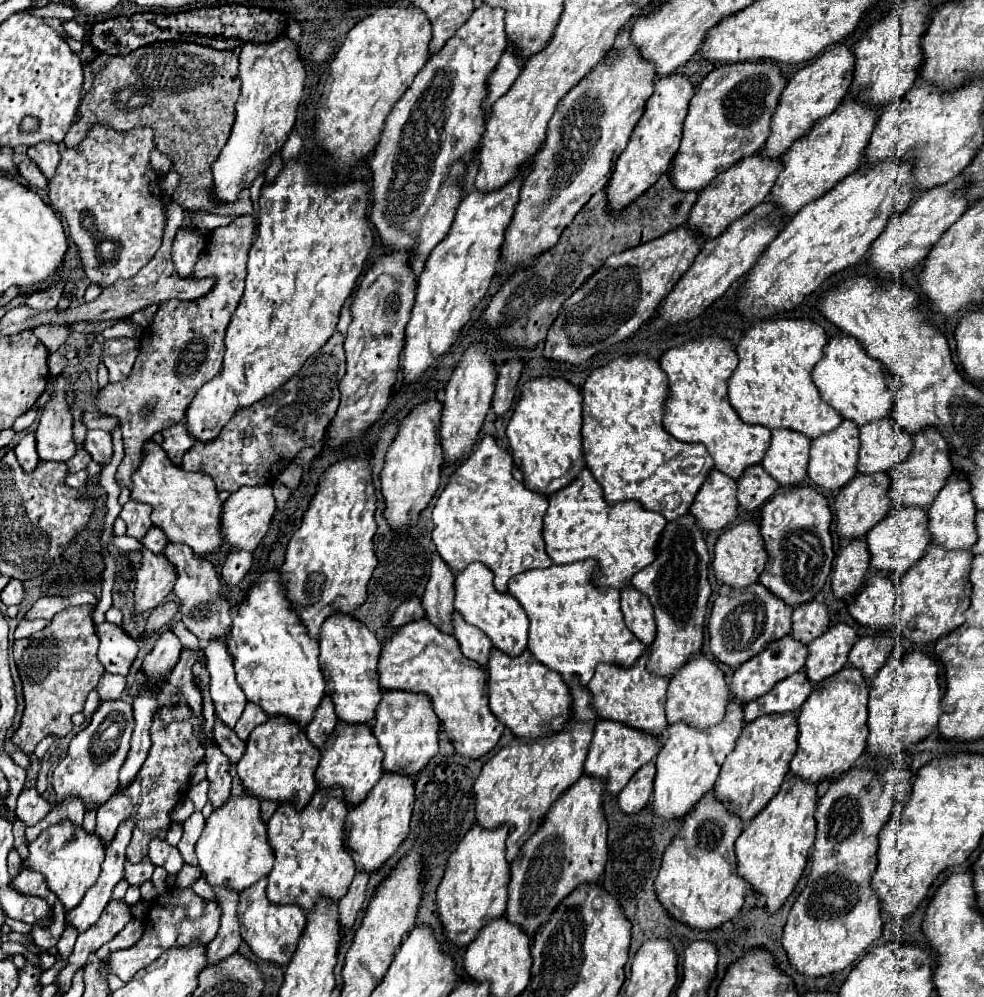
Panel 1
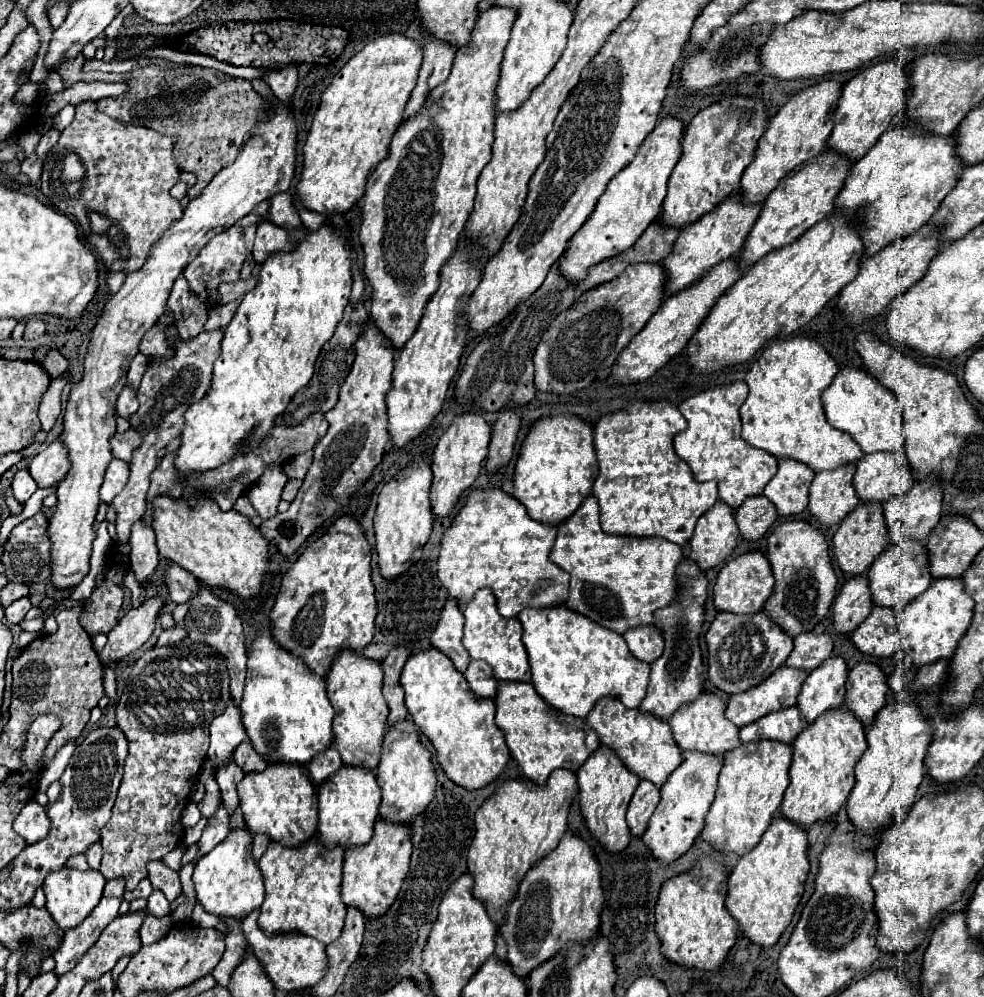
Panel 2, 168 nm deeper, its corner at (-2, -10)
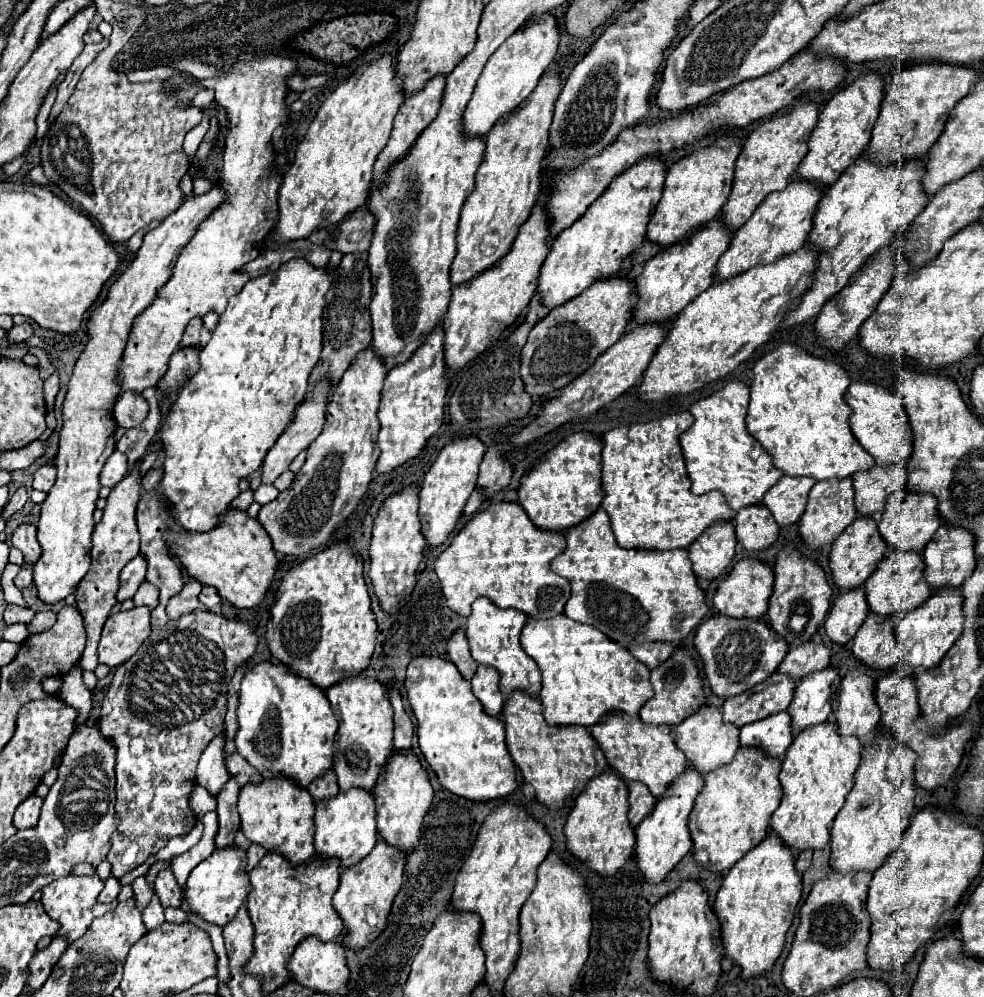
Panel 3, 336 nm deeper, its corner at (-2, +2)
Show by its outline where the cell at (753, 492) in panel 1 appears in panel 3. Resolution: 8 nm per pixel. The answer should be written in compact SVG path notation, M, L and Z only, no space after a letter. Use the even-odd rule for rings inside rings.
M747 505L737 511L735 519L737 539L747 551L761 551L775 543L779 535L779 525L765 505Z

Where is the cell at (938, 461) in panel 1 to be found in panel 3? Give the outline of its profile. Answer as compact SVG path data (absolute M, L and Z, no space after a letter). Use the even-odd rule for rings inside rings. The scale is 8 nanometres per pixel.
M907 493L899 503L895 495L889 495L879 521L879 533L891 549L921 551L931 541L939 525L941 517L937 513L937 499L931 493Z

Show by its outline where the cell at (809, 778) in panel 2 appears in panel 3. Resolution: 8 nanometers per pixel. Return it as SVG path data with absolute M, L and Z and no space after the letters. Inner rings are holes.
M835 721L803 729L789 745L779 775L783 797L773 813L771 827L795 851L823 849L829 843L829 829L835 815L853 787L853 773L861 761L863 743L859 737L839 733Z

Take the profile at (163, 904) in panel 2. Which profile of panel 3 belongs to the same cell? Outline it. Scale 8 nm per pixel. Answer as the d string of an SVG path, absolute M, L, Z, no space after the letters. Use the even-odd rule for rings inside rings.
M153 895L153 899L149 901L147 909L143 911L143 923L145 923L147 929L155 929L155 927L159 927L163 921L165 921L165 917L163 917L161 901L159 901L157 895Z

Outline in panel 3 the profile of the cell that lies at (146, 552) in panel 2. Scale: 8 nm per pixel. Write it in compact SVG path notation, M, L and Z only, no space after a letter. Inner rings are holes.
M139 553L135 559L131 559L125 569L123 569L123 575L121 575L121 587L119 587L119 593L117 593L117 599L119 601L125 601L125 599L131 599L139 585L145 581L145 573L147 573L147 559Z

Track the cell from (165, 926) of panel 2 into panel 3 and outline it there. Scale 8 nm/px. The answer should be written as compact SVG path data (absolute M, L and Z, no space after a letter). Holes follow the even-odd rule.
M137 877L137 879L131 883L131 887L133 887L133 891L135 891L135 899L137 899L139 909L143 911L145 907L147 907L149 901L151 901L153 891L149 889L149 885L145 883L145 879L143 879L143 877Z

